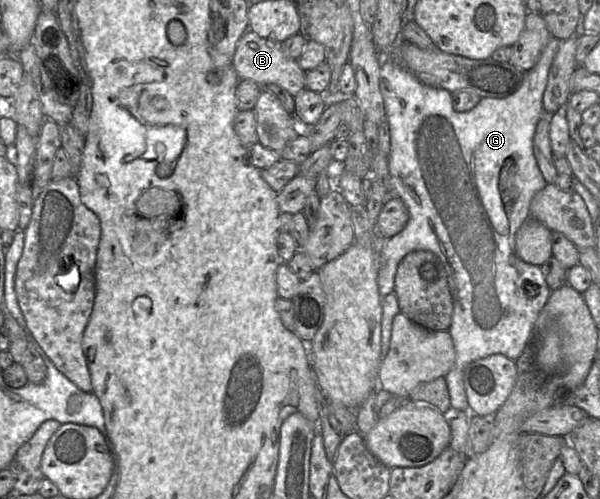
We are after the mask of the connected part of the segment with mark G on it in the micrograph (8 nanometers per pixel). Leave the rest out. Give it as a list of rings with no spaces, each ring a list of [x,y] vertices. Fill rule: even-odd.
[[[552,37],[544,50],[542,51],[538,62],[529,70],[524,72],[521,86],[513,94],[504,98],[482,97],[479,103],[469,111],[459,112],[453,108],[452,93],[448,90],[427,86],[419,81],[396,56],[387,57],[381,55],[382,63],[380,68],[379,86],[384,100],[386,121],[389,125],[389,133],[391,140],[391,148],[388,155],[388,166],[390,177],[393,183],[393,197],[399,197],[406,205],[409,211],[409,220],[402,231],[389,238],[381,251],[378,253],[379,269],[377,276],[378,290],[381,297],[394,291],[394,279],[397,267],[400,261],[410,252],[416,250],[428,250],[435,253],[443,262],[446,273],[449,291],[453,304],[453,313],[451,324],[448,332],[452,338],[455,348],[455,363],[452,369],[445,376],[446,385],[449,392],[450,406],[452,411],[469,411],[465,387],[464,387],[464,371],[472,361],[485,358],[493,354],[502,354],[511,360],[517,360],[530,341],[535,322],[545,306],[552,290],[548,287],[540,266],[531,265],[524,262],[518,257],[515,251],[515,234],[528,219],[530,215],[530,202],[533,196],[545,187],[547,184],[538,167],[534,156],[533,139],[537,123],[544,116],[543,110],[543,94],[547,86],[550,67],[553,63],[554,56],[558,51],[561,40]],[[506,161],[506,178],[513,181],[517,189],[517,198],[505,201],[500,189],[500,177],[503,165]]]

